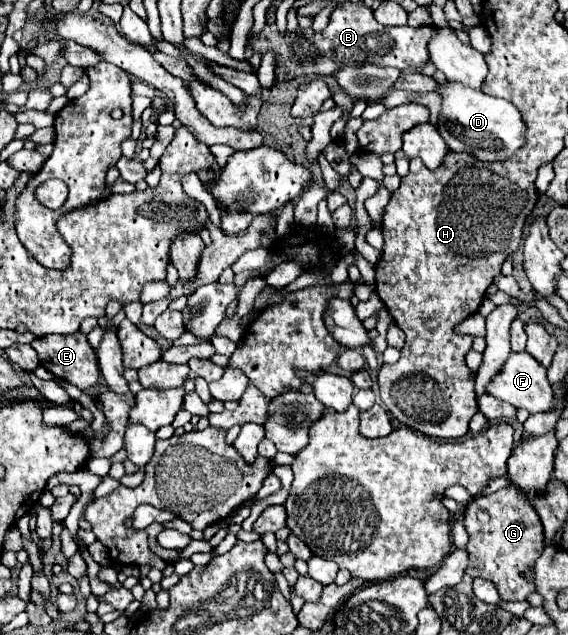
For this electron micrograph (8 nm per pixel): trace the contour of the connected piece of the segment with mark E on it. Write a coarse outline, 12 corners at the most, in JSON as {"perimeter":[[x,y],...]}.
{"perimeter":[[44,335],[30,343],[40,365],[78,389],[98,383],[86,335]]}

